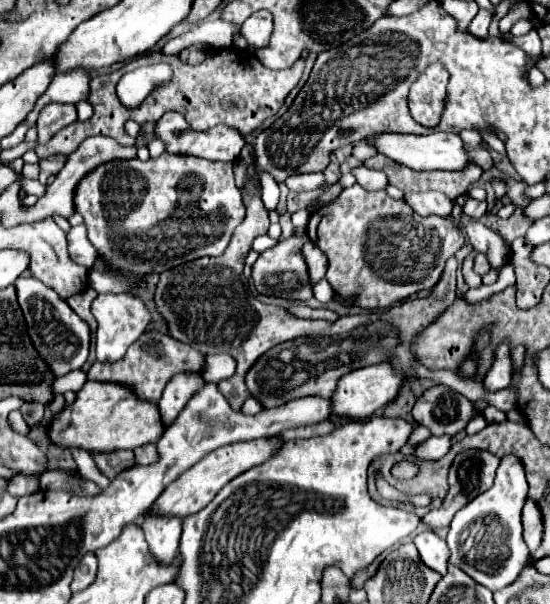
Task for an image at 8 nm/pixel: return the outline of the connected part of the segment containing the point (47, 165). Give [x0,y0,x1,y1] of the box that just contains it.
[38,154,68,185]

